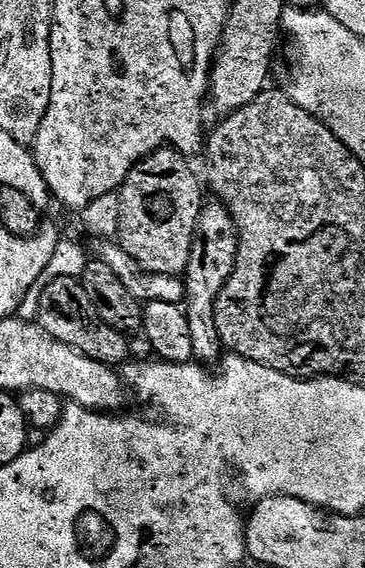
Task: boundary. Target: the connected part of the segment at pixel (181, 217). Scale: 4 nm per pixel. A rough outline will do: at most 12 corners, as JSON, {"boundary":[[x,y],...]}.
{"boundary":[[187,155],[122,186],[120,245],[147,274],[190,267],[204,197]]}

